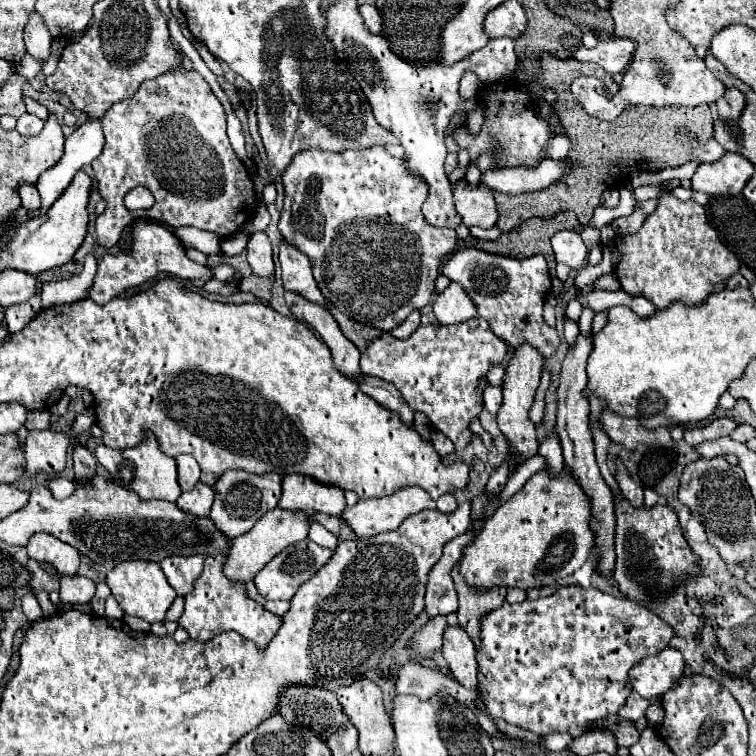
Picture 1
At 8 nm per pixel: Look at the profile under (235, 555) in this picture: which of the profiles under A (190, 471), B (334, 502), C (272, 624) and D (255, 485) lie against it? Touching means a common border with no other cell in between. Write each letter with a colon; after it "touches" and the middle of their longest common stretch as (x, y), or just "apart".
A: apart
B: touches (295, 511)
C: touches (226, 576)
D: touches (254, 524)

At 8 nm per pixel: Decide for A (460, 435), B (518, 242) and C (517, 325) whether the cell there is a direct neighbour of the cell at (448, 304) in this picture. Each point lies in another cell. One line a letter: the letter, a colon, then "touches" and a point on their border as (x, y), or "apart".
A: touches (457, 323)
B: apart
C: touches (467, 294)

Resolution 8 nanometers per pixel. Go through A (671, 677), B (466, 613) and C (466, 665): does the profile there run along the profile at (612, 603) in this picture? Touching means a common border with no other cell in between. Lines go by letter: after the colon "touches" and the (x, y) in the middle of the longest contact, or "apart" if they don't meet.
A: touches (639, 662)
B: touches (480, 624)
C: touches (477, 669)

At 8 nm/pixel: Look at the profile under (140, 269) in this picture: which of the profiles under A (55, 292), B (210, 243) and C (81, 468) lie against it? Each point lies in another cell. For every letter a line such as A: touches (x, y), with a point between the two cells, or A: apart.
A: touches (93, 278)
B: touches (178, 239)
C: apart

